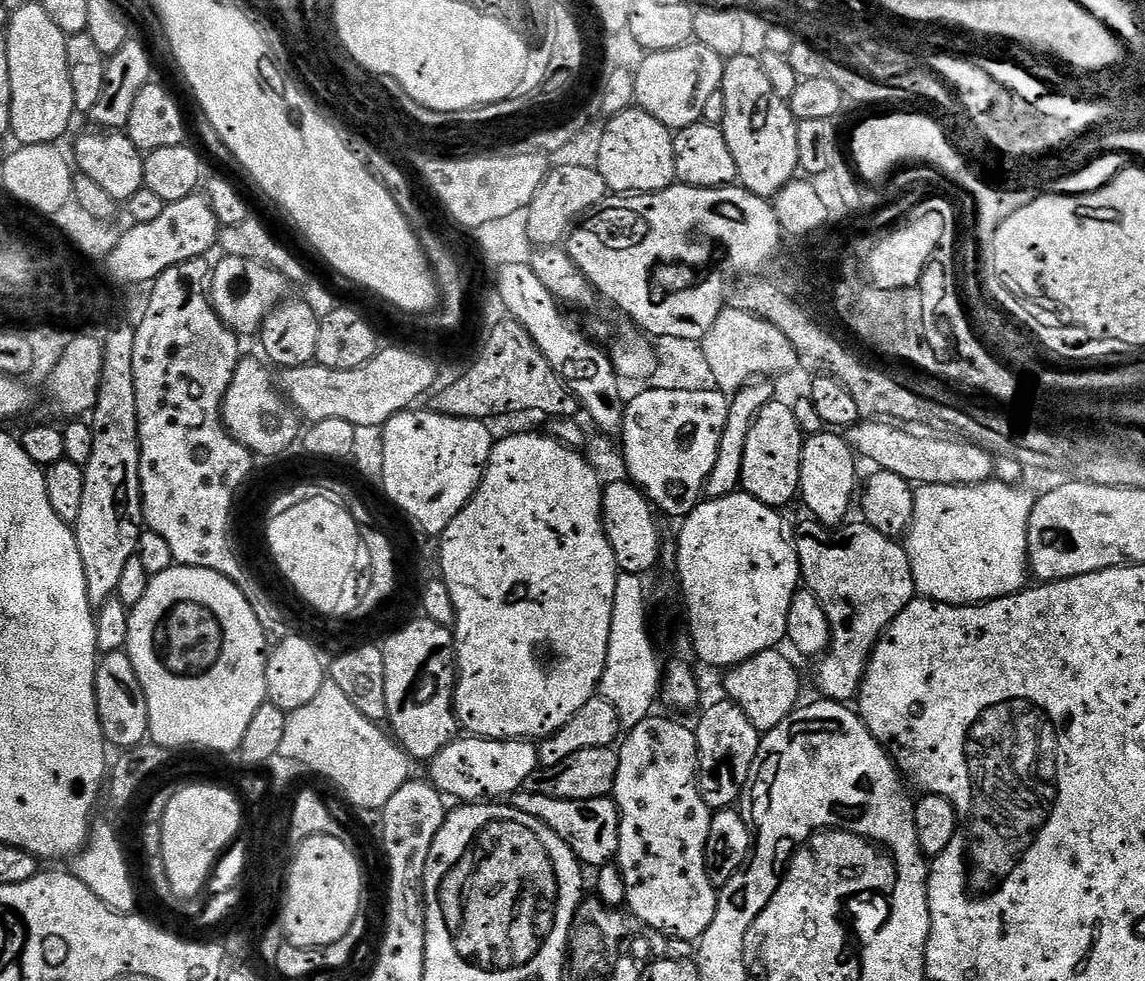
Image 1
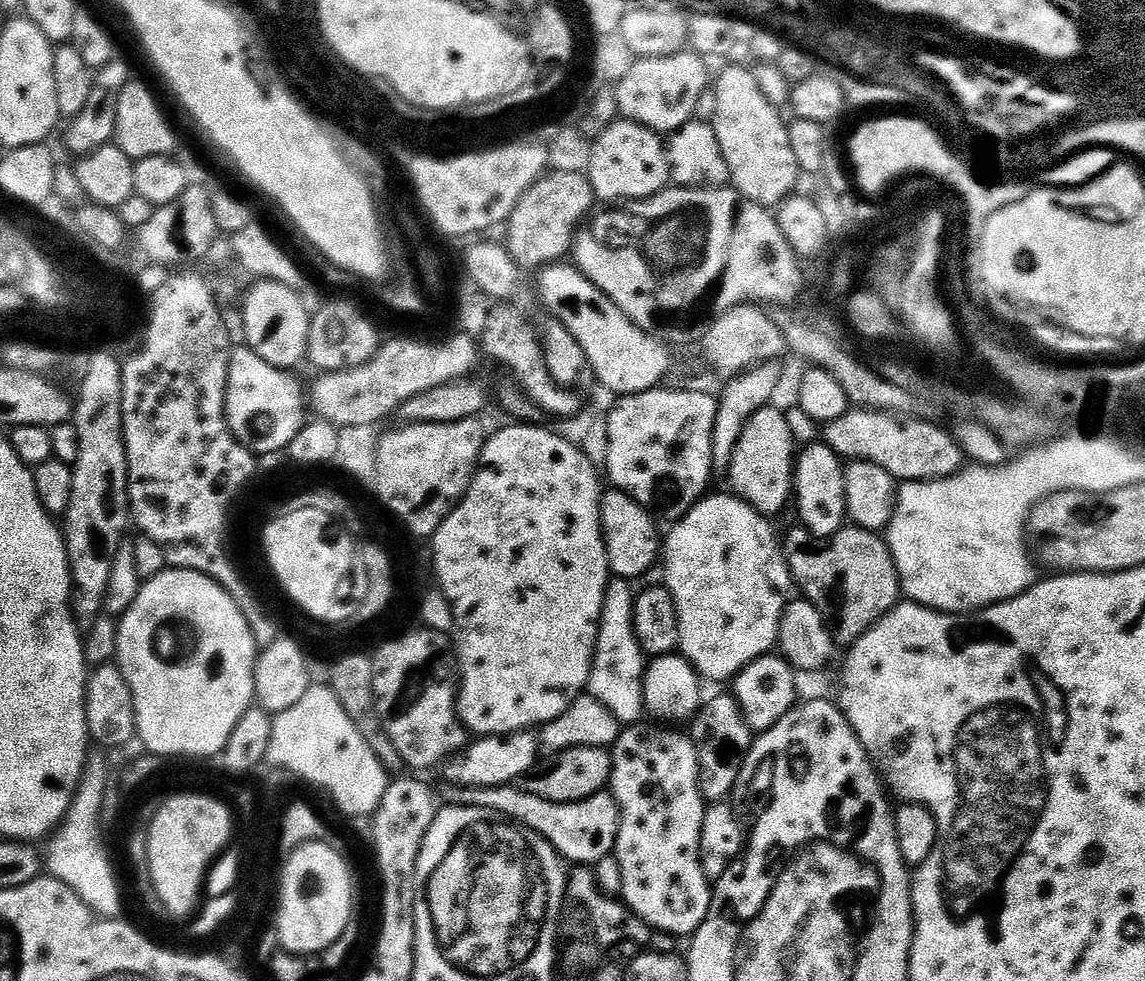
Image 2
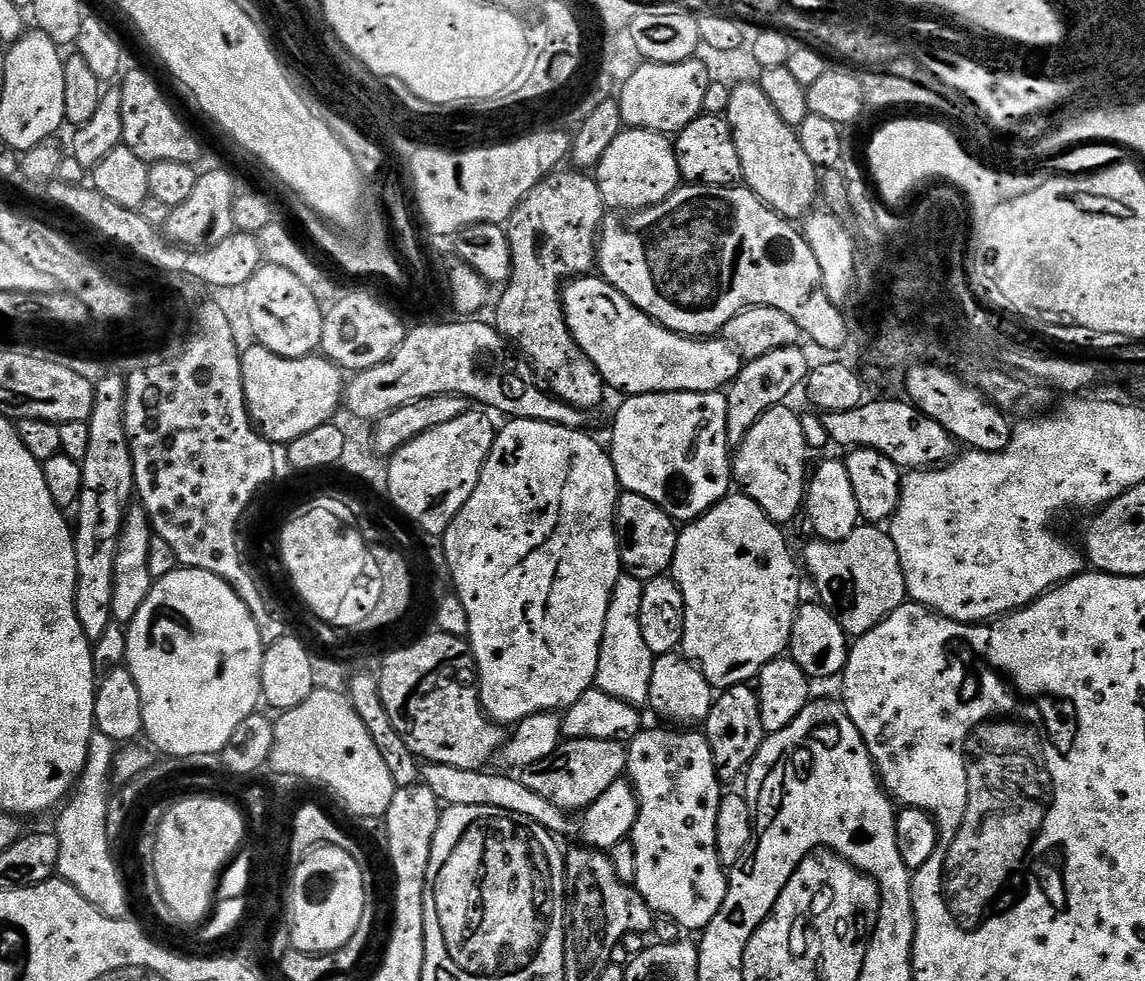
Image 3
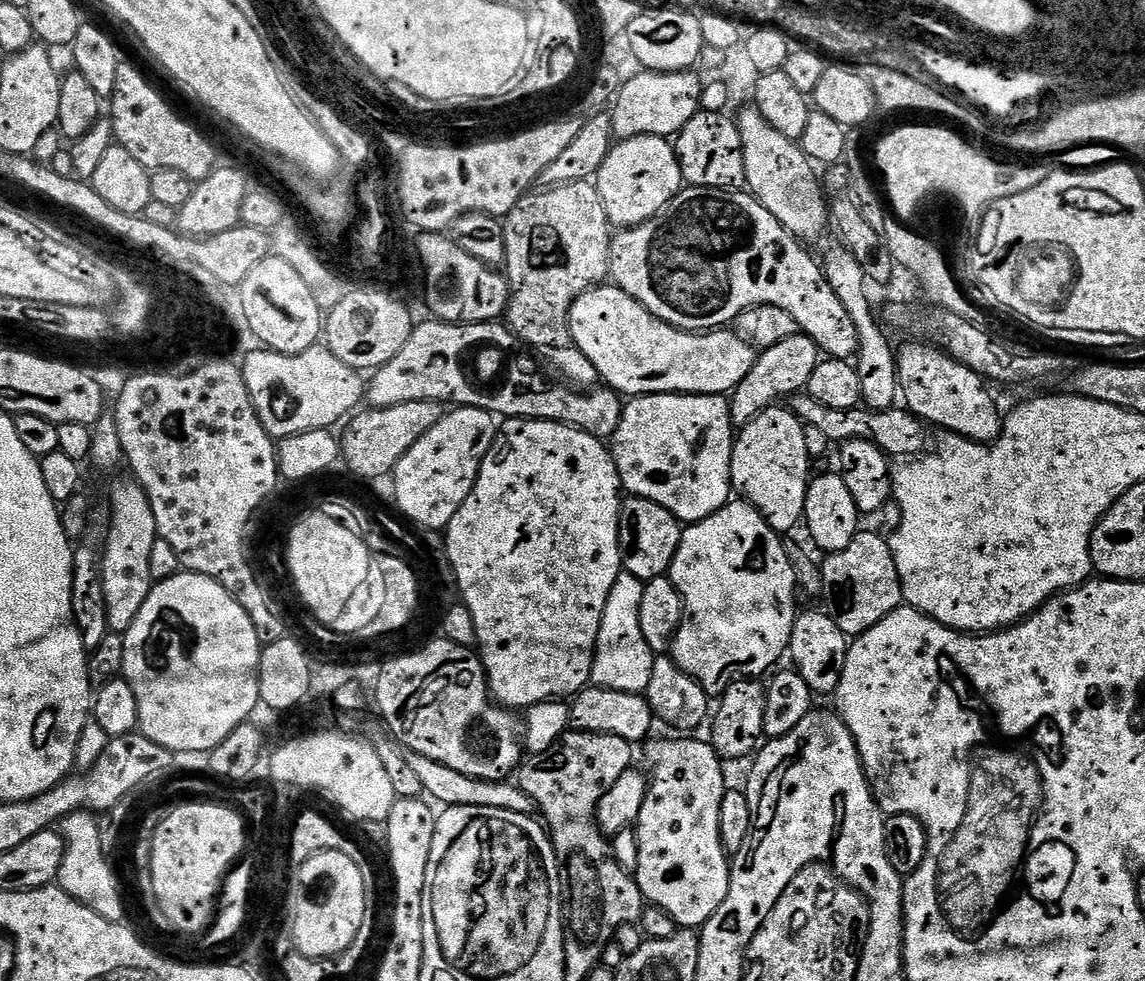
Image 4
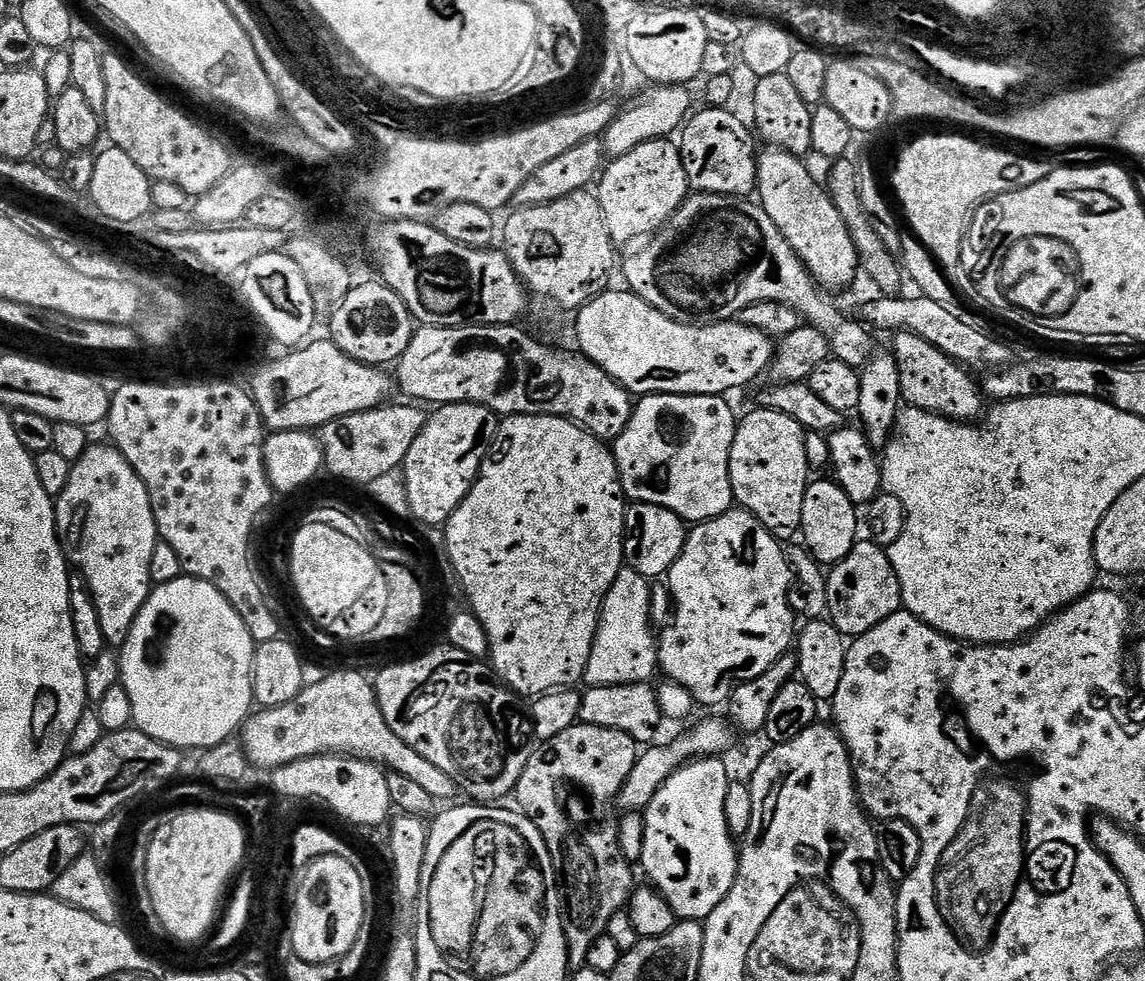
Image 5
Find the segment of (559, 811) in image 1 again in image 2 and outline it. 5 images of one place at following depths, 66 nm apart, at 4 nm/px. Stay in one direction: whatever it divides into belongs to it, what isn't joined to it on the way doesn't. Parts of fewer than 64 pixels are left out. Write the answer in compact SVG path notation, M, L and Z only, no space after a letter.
M520 786L502 788L449 787L449 805L461 804L467 808L488 808L500 816L506 816L533 828L544 836L565 861L573 860L576 866L599 866L605 858L613 855L620 837L620 804L611 791L605 790L578 802L559 804L538 794L525 792Z

